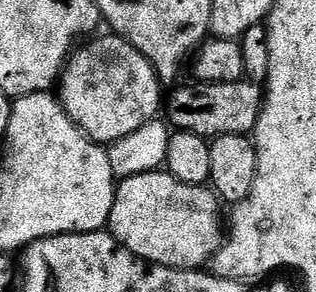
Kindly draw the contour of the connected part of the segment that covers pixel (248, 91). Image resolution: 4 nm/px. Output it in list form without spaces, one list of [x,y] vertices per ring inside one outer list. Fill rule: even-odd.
[[[243,80],[193,85],[179,85],[173,91],[175,94],[171,98],[169,95],[168,101],[165,103],[164,114],[167,114],[165,117],[175,131],[192,132],[207,140],[213,140],[225,134],[253,135],[262,115],[264,101],[264,90],[259,83]]]

